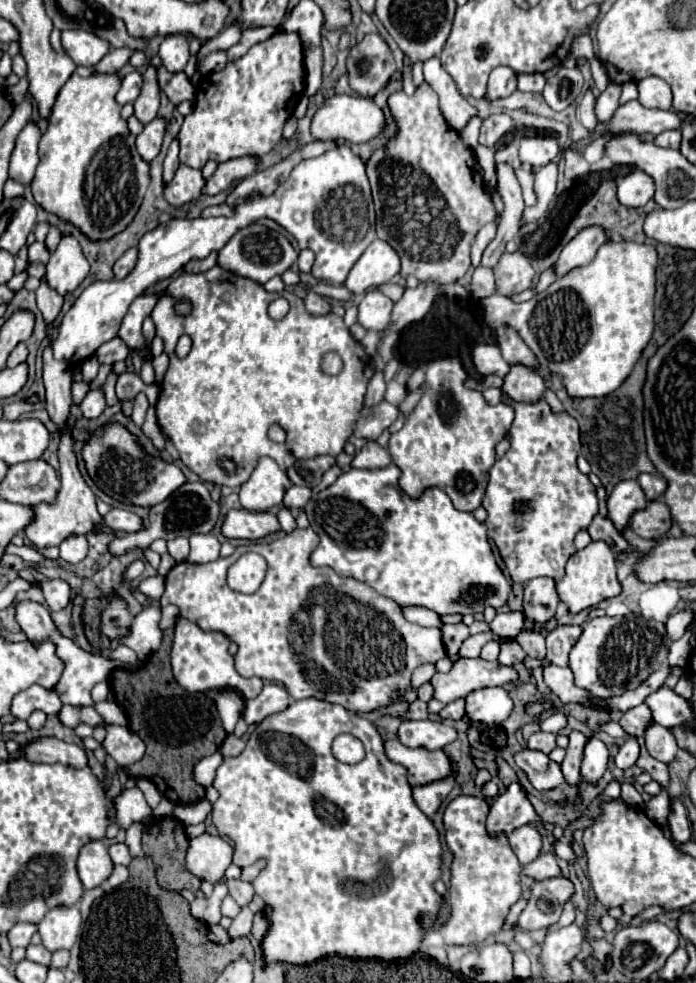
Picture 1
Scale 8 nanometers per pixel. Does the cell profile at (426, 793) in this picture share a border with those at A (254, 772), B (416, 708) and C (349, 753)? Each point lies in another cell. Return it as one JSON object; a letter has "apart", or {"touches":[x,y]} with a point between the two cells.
{"A":{"touches":[418,805]},"B":"apart","C":"apart"}

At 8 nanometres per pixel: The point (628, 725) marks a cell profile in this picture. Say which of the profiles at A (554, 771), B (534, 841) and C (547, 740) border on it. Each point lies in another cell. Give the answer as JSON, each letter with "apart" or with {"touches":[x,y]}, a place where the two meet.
{"A":"apart","B":"apart","C":"apart"}

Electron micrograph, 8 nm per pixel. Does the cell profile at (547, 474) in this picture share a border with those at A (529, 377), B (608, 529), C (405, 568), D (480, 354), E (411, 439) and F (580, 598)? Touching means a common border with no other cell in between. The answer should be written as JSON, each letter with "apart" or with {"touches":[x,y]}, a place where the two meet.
{"A":{"touches":[528,402]},"B":{"touches":[598,507]},"C":{"touches":[487,530]},"D":"apart","E":{"touches":[487,481]},"F":{"touches":[565,566]}}

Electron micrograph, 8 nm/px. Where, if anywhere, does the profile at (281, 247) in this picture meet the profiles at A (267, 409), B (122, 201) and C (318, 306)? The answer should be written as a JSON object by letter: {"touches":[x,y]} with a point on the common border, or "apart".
{"A":{"touches":[239,275]},"B":"apart","C":"apart"}

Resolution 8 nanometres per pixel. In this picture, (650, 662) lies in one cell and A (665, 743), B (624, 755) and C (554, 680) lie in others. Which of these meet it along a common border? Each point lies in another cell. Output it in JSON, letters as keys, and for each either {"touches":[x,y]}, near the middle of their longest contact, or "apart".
{"A":"apart","B":"apart","C":{"touches":[582,687]}}

